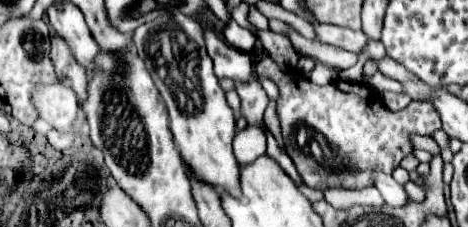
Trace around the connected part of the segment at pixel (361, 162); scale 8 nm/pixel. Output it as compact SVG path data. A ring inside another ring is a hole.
M263 57L255 73L259 77L271 79L279 87L277 99L277 115L281 123L281 135L285 143L287 155L293 159L301 179L311 189L365 189L373 187L375 179L371 173L387 173L391 175L401 159L415 151L411 143L411 135L427 135L431 137L437 129L441 129L441 117L435 113L431 103L411 101L401 111L391 111L379 99L379 93L361 83L335 81L329 85L313 85L305 77L295 73L283 73L271 57ZM363 93L363 101L361 101ZM301 131L301 145L299 135Z

